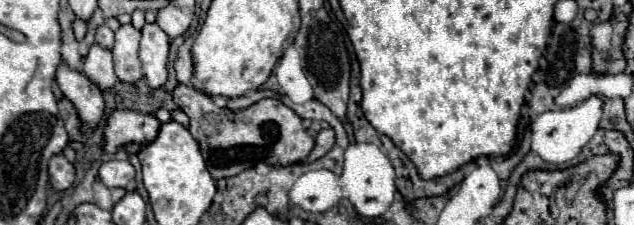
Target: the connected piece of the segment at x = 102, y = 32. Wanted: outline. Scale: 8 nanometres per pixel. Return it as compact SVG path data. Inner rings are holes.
M101 24L101 26L97 28L95 40L97 40L97 44L101 44L103 48L111 48L111 46L113 46L113 32L111 32L111 28L109 28L107 24Z

